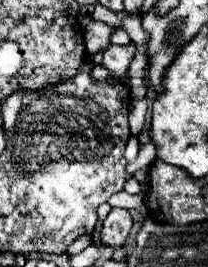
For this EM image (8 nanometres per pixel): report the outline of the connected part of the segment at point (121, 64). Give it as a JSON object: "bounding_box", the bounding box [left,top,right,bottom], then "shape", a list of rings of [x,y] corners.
{"bounding_box":[104,44,134,80],"shape":[[[134,44],[130,46],[110,46],[104,54],[104,68],[110,70],[114,74],[114,80],[118,80],[118,76],[124,76],[128,66],[130,66],[130,60],[134,56]]]}

